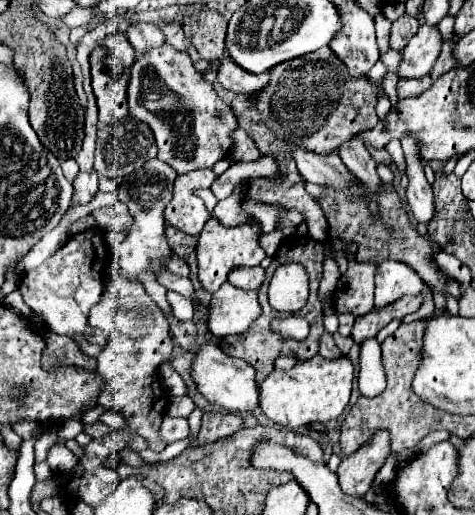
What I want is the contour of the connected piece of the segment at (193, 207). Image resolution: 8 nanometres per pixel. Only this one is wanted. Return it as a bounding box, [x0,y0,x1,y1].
[165,169,217,233]

